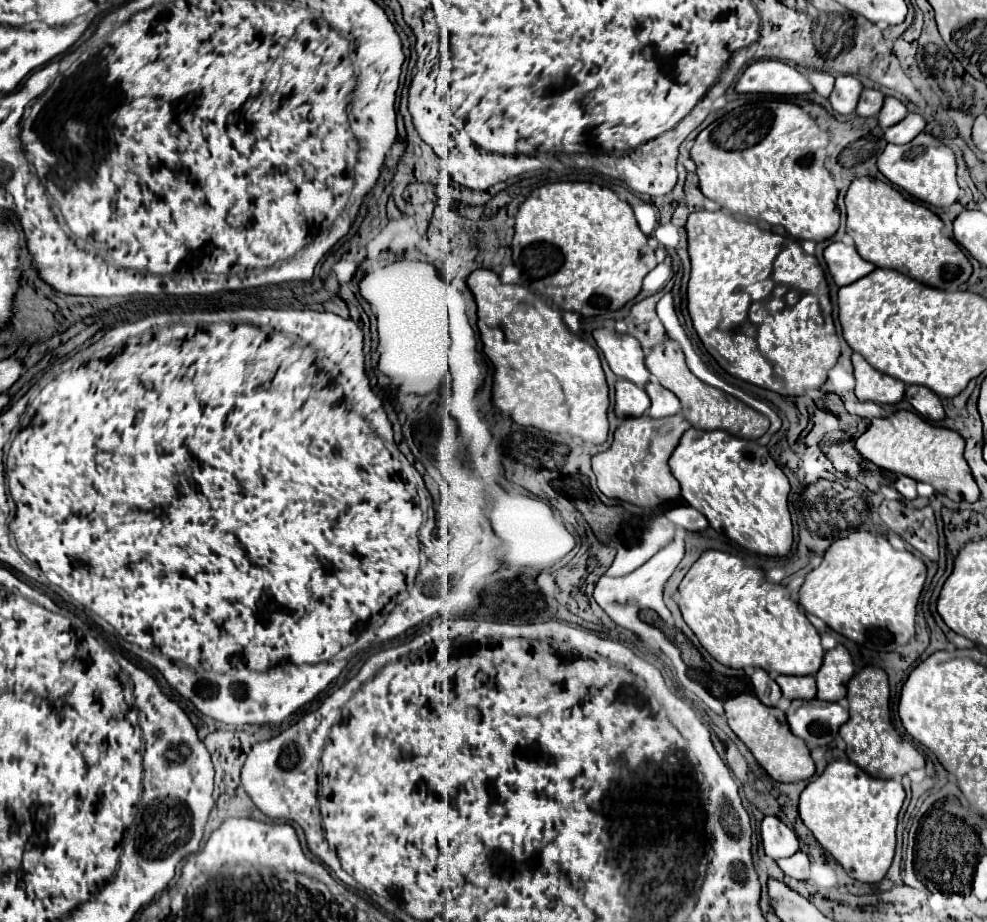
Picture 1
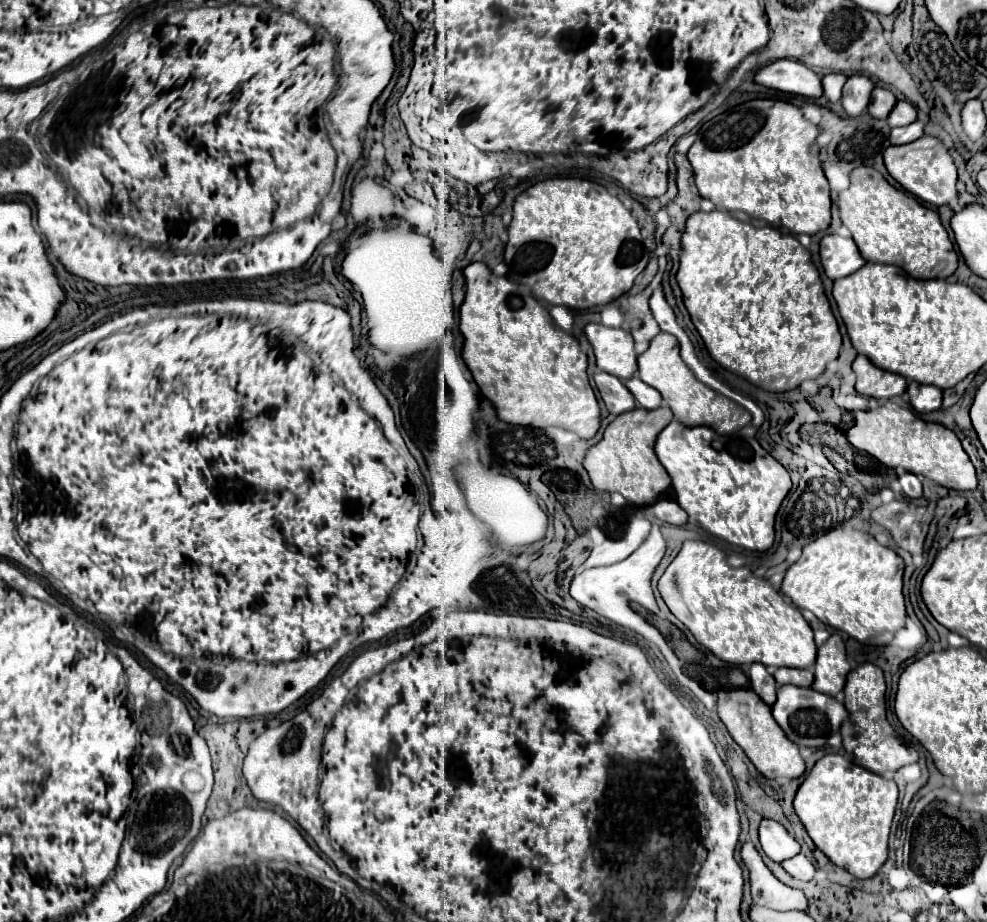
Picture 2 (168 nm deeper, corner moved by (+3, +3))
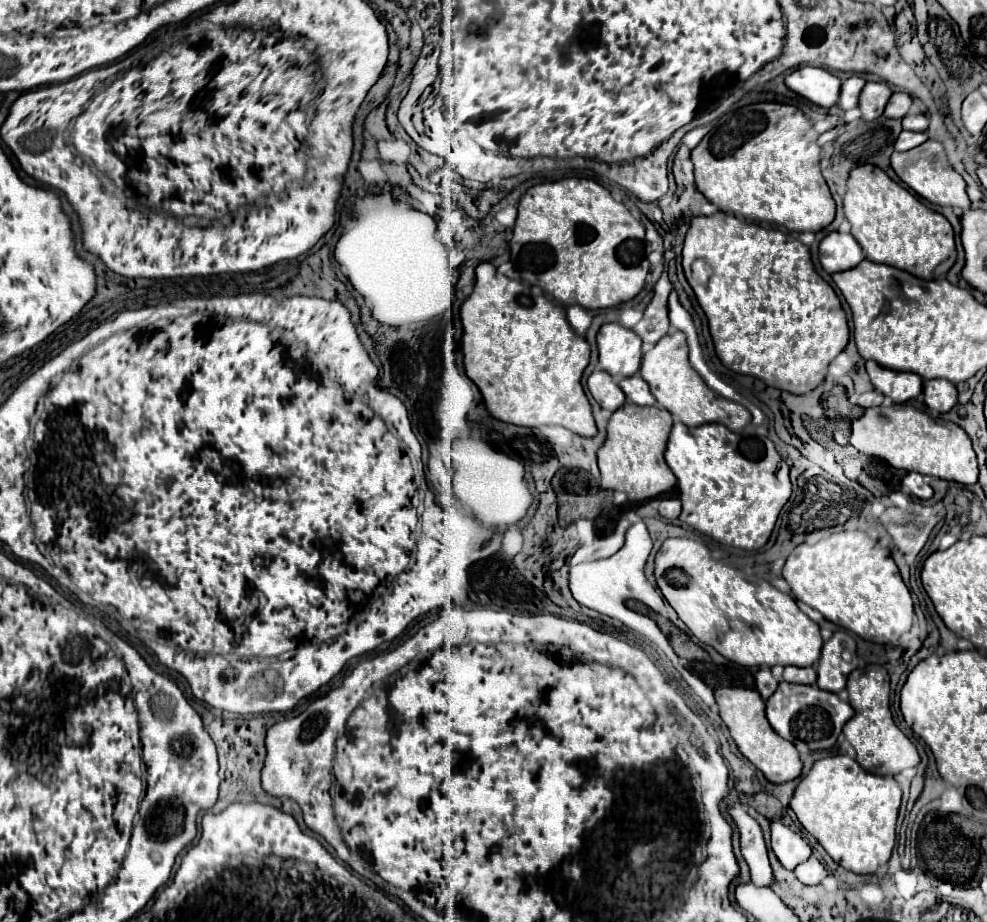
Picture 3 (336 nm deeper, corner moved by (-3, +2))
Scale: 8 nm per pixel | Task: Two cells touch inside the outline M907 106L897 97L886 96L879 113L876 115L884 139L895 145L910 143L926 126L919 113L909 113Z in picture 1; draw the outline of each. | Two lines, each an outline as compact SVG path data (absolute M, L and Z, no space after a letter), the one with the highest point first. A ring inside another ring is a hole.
M886 96L879 113L876 115L876 121L879 127L881 127L881 130L899 123L908 114L907 109L907 106L899 101L897 97Z
M908 112L895 126L884 129L884 139L895 145L904 145L919 135L925 126L925 119L921 114Z

